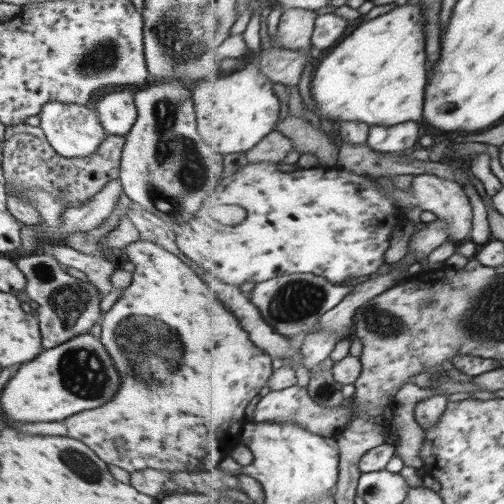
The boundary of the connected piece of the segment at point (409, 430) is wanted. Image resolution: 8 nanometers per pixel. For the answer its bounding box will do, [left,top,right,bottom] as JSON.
[391,384,448,469]

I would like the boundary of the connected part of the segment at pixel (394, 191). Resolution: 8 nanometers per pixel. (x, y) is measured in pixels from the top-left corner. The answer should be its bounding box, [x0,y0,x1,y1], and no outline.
[390,174,473,243]

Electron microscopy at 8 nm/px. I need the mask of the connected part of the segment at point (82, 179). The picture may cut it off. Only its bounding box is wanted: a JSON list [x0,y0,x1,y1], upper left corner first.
[1,123,124,224]

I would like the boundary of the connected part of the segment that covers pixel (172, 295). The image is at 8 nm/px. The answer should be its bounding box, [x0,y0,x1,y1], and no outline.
[19,240,274,481]

